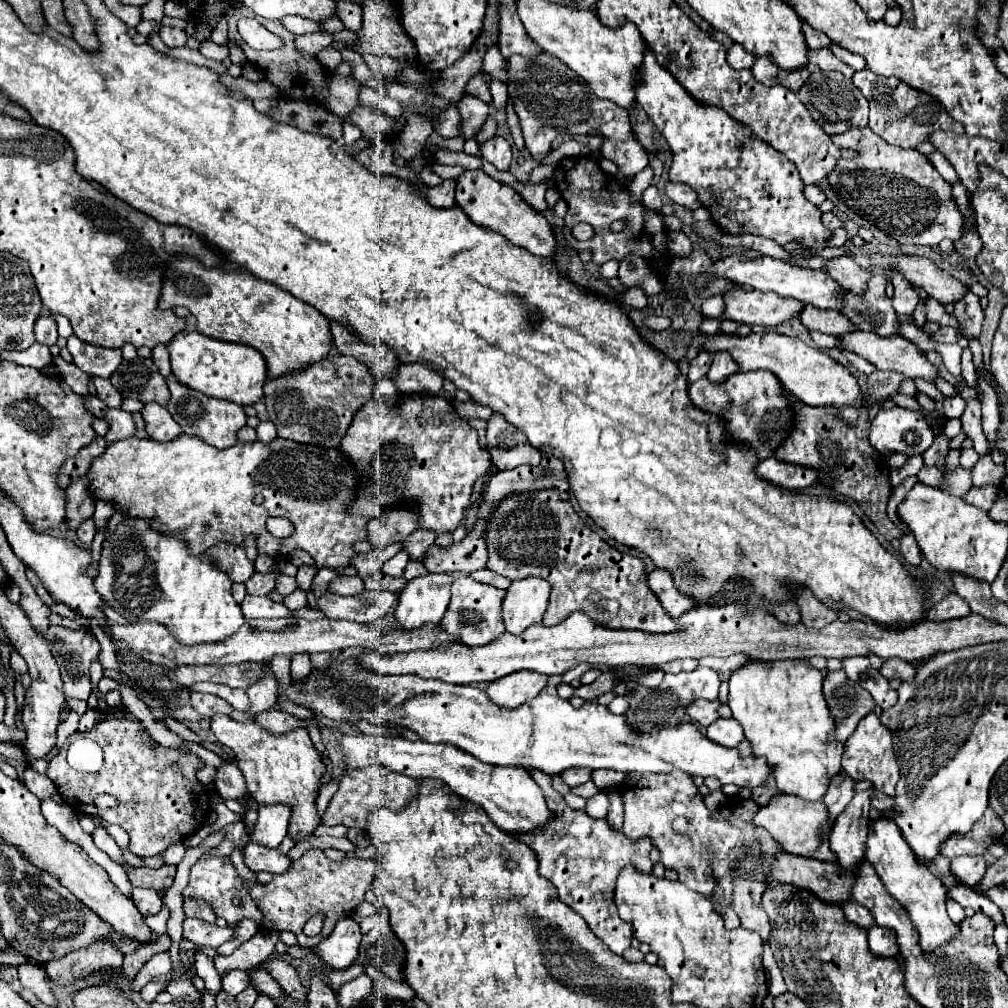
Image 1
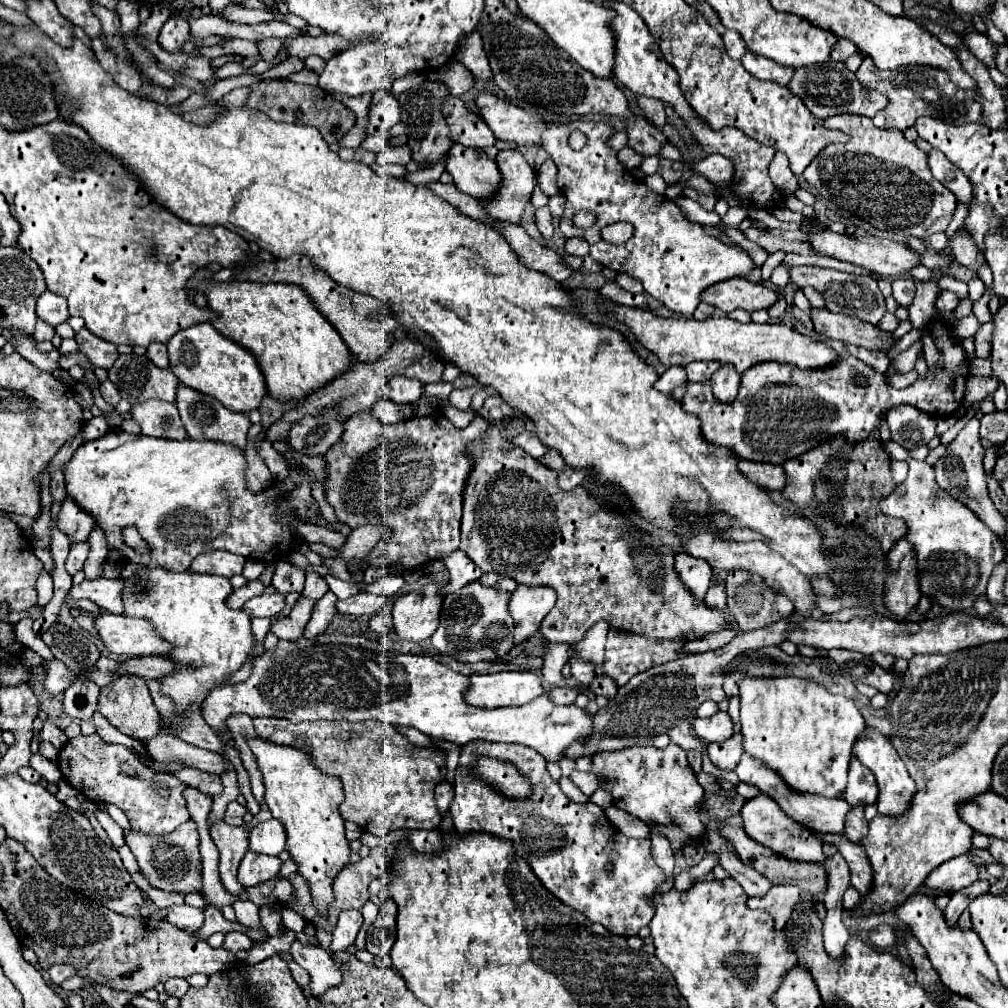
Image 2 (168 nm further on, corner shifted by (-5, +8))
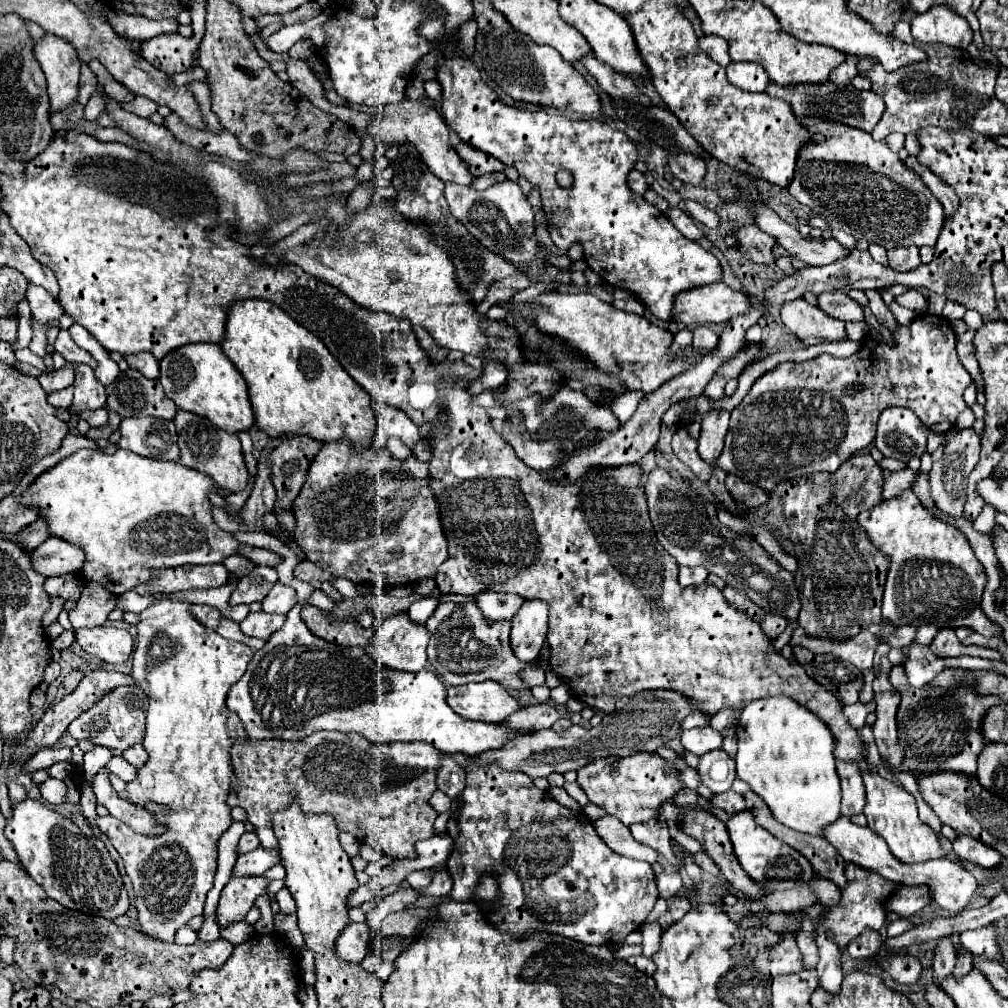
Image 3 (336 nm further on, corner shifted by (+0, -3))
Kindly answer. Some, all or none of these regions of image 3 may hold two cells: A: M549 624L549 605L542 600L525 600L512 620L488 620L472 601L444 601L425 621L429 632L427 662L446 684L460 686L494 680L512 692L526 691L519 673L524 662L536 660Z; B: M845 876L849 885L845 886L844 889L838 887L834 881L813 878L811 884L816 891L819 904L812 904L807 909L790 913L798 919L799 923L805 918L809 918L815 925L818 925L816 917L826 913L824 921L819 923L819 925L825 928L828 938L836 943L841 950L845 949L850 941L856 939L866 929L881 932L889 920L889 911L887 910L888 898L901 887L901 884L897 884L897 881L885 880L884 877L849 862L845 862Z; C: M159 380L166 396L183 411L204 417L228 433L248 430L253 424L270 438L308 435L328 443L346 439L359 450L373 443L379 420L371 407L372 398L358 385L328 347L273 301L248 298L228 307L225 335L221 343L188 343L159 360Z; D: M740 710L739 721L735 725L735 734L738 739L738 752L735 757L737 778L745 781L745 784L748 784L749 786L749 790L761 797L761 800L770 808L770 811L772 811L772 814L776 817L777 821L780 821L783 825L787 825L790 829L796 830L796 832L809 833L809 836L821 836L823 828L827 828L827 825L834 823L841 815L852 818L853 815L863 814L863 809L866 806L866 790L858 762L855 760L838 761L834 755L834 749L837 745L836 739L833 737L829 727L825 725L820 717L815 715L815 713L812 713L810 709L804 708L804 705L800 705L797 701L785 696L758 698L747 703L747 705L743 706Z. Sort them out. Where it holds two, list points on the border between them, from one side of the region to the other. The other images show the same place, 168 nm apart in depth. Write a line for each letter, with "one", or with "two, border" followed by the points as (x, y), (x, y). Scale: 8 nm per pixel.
A: two, border (511, 620), (508, 635), (509, 645), (512, 652), (523, 662)
B: two, border (841, 889), (840, 902), (838, 904), (827, 907), (821, 903), (819, 904)
C: two, border (220, 344), (219, 346), (223, 354), (237, 368), (245, 381), (255, 423)
D: two, border (836, 758), (834, 764), (840, 782), (841, 814)

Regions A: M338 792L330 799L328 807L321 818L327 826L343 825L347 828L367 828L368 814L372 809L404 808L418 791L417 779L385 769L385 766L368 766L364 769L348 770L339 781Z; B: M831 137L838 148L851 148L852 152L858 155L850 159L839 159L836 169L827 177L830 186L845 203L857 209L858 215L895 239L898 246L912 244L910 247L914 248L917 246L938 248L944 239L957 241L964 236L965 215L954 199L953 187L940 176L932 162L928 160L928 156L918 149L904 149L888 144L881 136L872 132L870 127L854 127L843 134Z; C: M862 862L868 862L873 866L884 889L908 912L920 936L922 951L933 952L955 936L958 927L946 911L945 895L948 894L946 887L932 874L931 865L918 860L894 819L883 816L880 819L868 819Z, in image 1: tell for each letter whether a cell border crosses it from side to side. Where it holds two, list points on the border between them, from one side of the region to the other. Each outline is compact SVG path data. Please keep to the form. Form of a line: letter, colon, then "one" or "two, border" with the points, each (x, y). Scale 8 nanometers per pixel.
A: one
B: one
C: one

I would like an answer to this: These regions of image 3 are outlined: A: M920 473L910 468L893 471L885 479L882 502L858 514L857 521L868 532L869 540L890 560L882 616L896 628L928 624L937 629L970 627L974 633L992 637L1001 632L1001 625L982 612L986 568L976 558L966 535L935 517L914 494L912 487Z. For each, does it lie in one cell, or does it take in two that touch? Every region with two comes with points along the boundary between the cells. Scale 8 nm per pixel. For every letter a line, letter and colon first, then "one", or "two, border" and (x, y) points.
A: two, border (911, 490), (906, 489), (896, 496), (883, 500)

